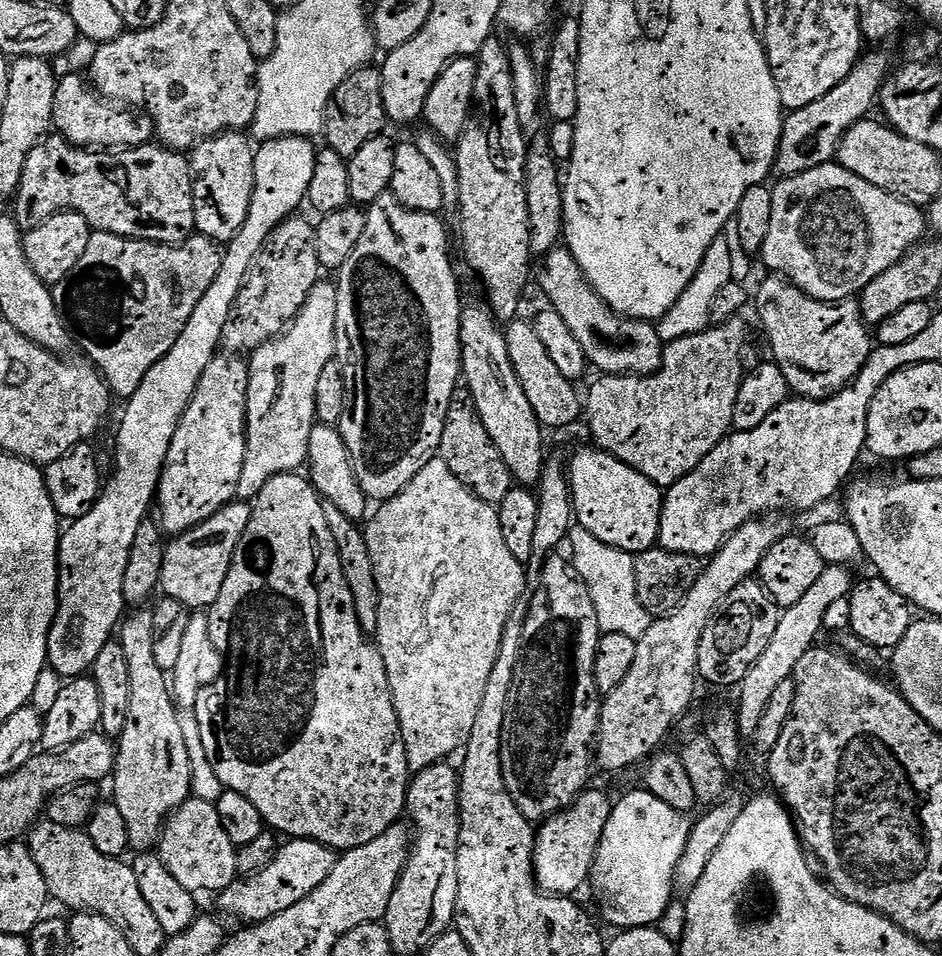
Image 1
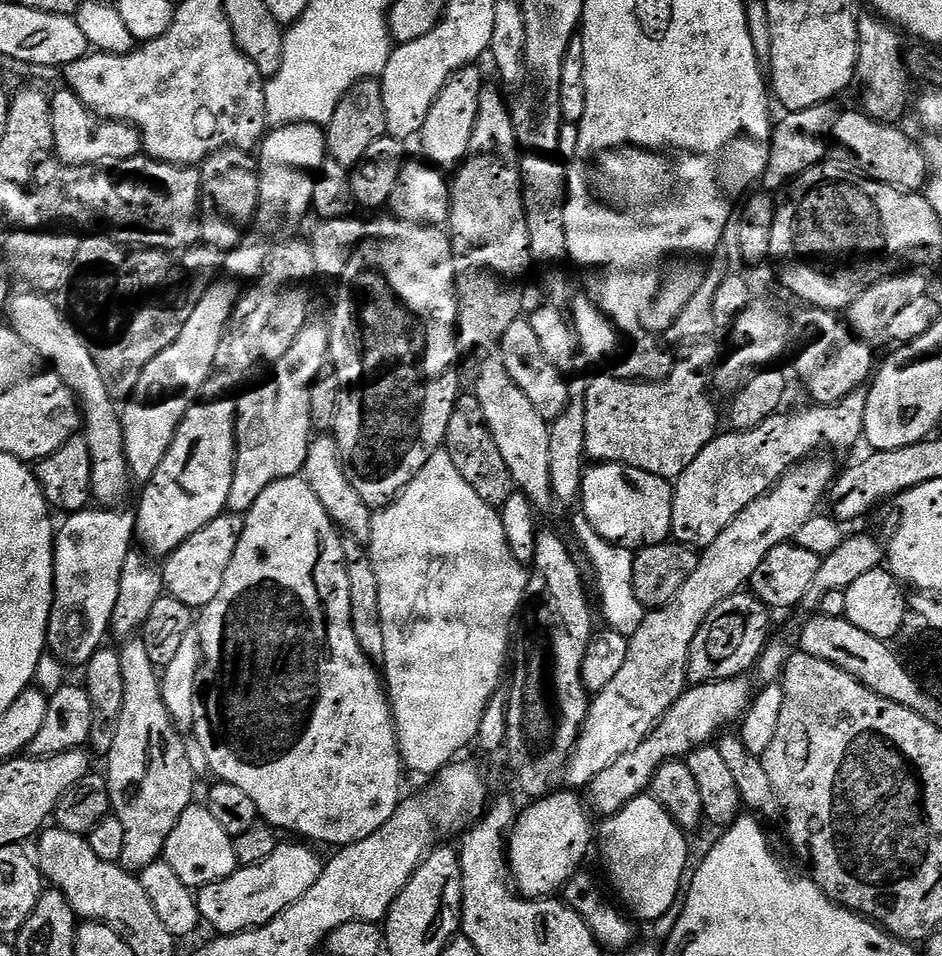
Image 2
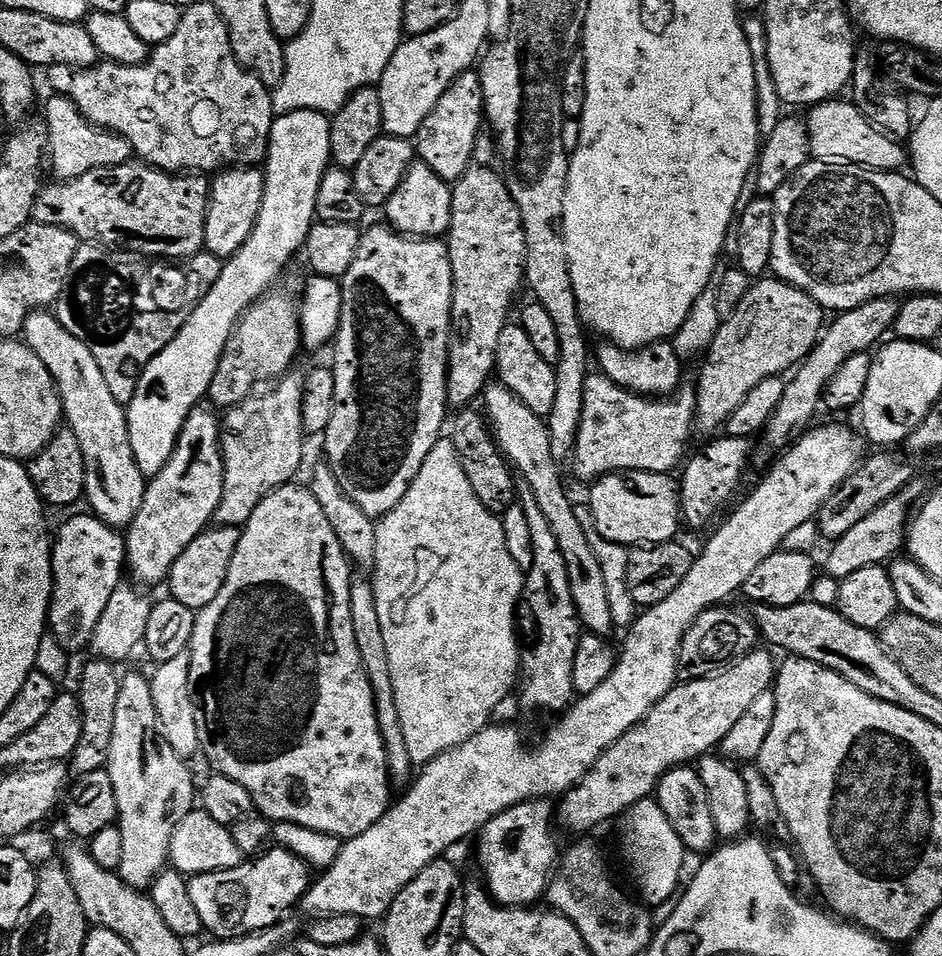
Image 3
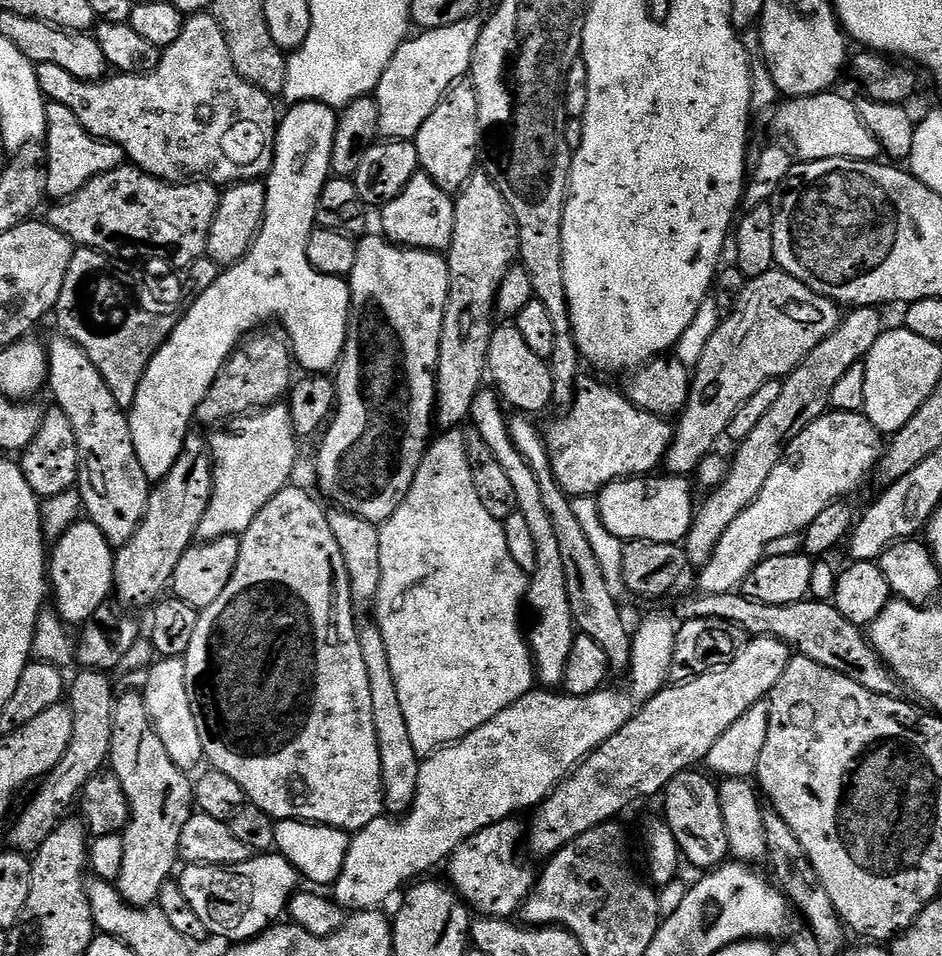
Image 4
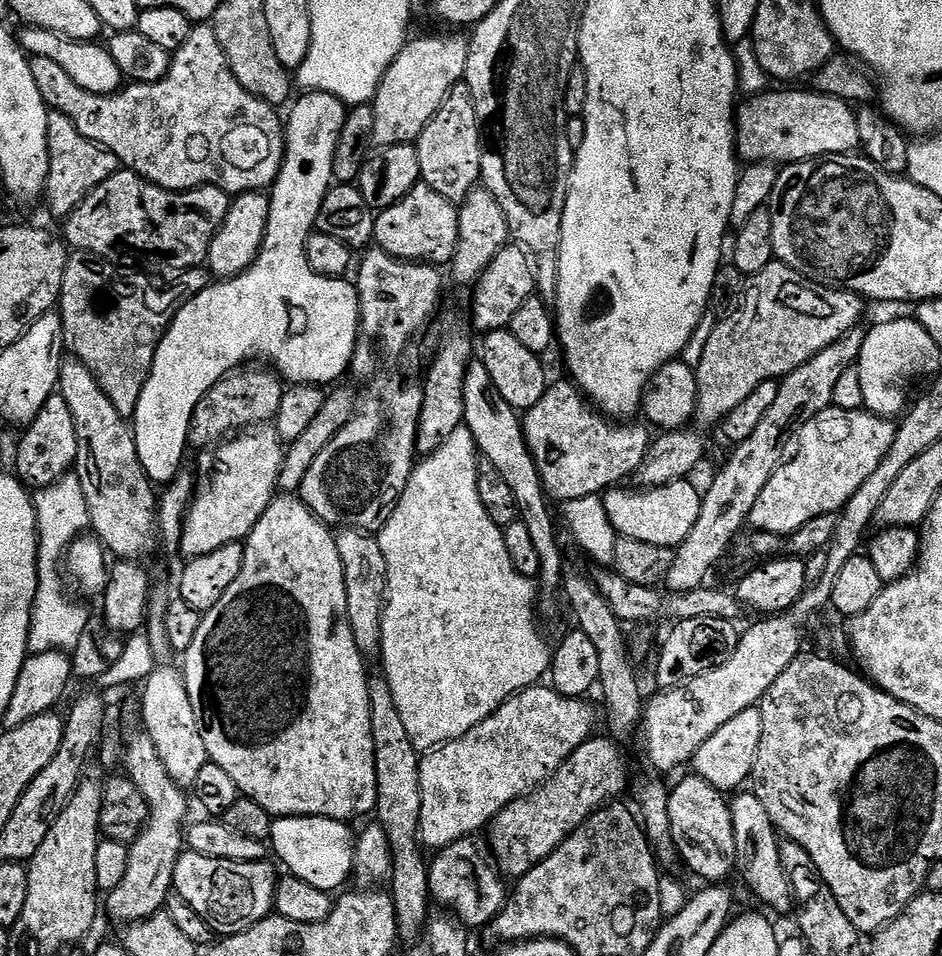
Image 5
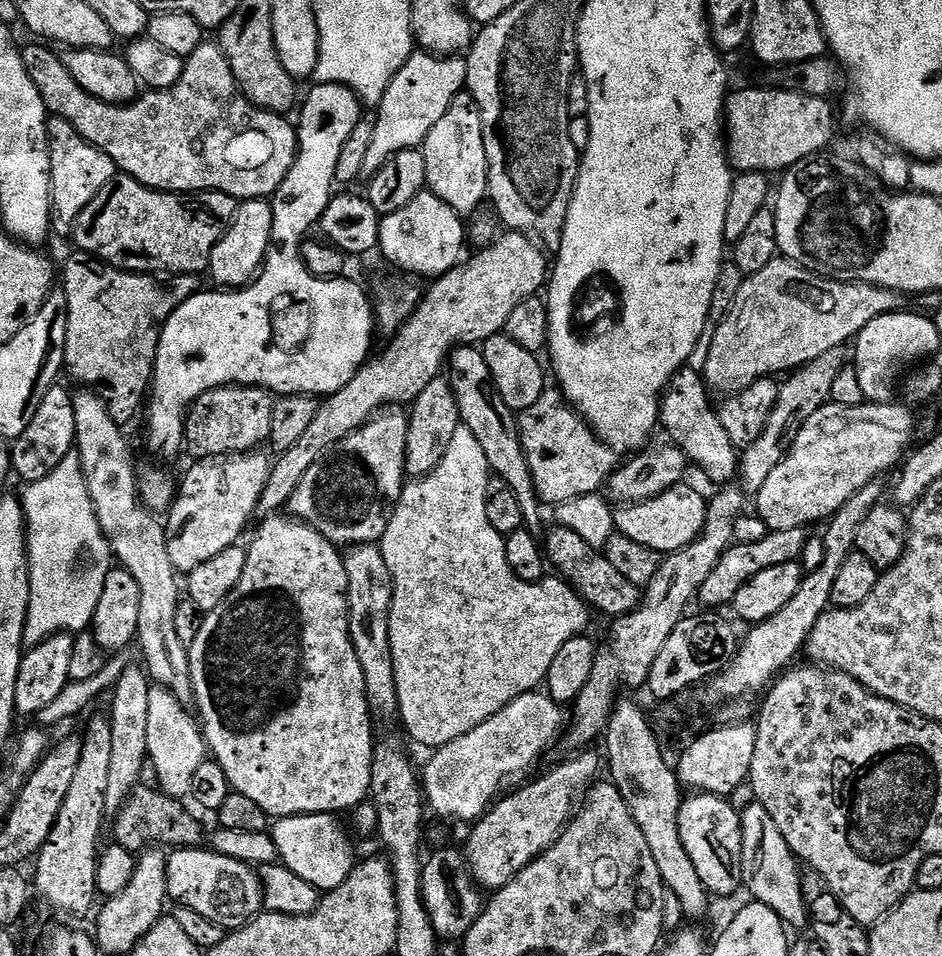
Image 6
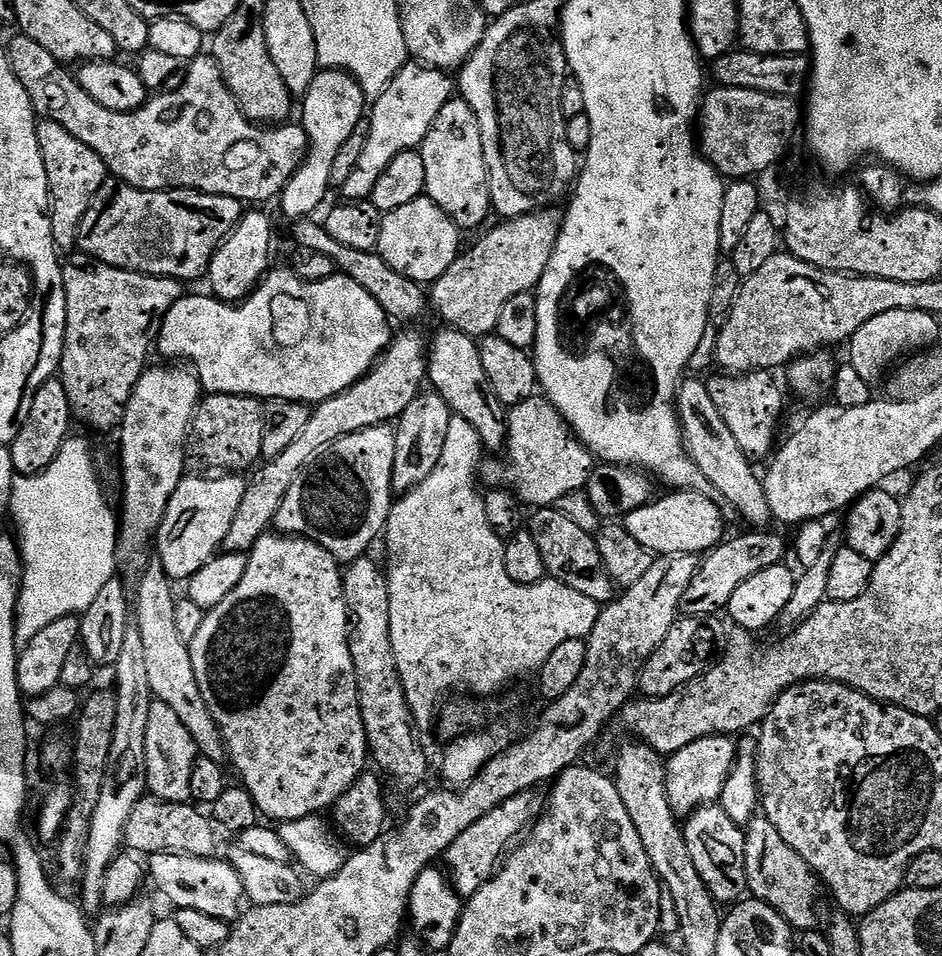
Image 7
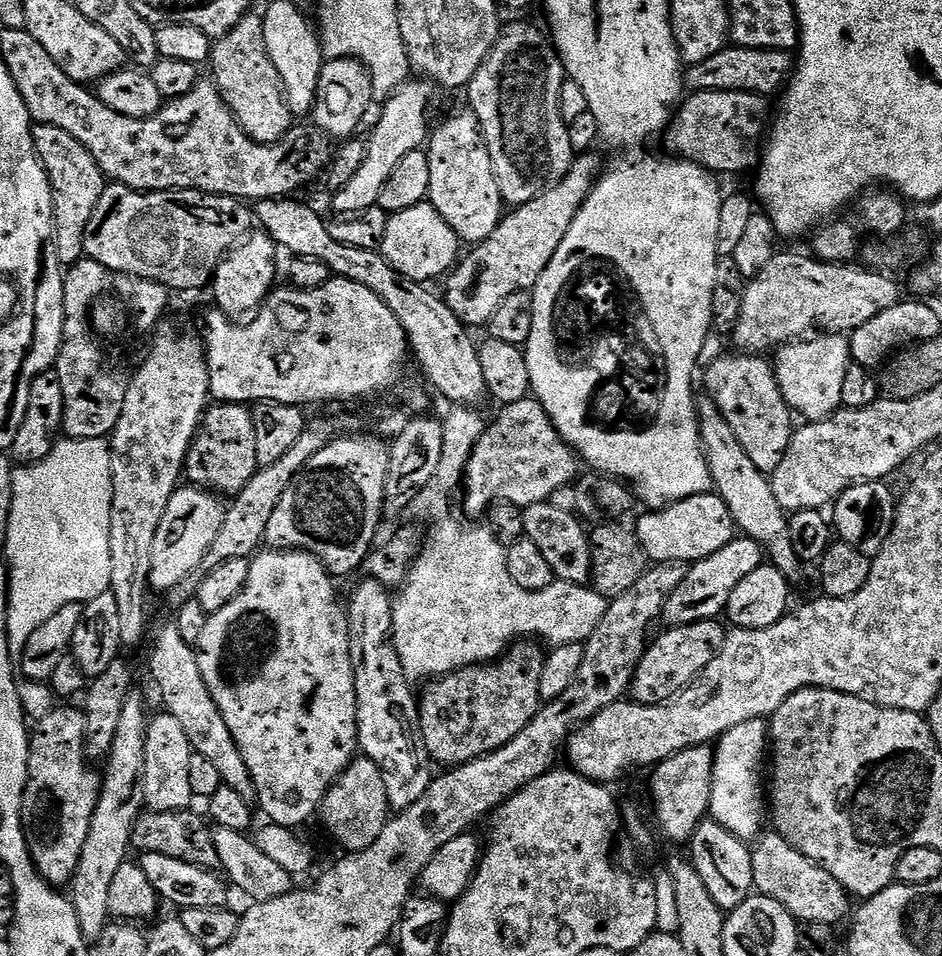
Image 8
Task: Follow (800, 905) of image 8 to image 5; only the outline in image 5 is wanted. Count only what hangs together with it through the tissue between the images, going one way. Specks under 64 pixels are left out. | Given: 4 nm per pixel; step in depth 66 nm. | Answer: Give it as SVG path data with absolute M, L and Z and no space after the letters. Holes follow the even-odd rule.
M740 790L731 797L734 842L736 843L735 871L744 875L744 884L765 904L776 912L791 913L794 908L792 888L788 884L788 873L778 858L778 836L772 827L766 806L750 790Z

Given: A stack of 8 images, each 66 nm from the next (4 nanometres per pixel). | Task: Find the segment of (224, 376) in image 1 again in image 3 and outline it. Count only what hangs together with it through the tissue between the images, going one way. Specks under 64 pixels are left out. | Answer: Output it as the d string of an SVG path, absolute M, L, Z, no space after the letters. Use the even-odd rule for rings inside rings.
M197 406L186 418L170 462L166 462L160 473L147 481L142 510L138 510L134 522L126 529L126 568L131 579L141 585L163 585L167 581L174 562L182 558L182 550L186 550L186 546L190 546L190 542L194 542L194 538L202 535L213 523L222 502L222 420L211 407L204 407Z

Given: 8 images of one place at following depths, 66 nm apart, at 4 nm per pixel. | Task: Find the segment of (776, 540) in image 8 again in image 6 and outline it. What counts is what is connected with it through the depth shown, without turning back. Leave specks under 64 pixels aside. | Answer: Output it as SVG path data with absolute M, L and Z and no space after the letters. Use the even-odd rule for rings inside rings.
M685 366L672 375L672 381L662 393L659 427L669 436L671 443L681 448L693 465L696 464L716 483L724 486L738 476L738 450L730 442L730 434L722 427L720 413L708 401L710 390L697 369Z

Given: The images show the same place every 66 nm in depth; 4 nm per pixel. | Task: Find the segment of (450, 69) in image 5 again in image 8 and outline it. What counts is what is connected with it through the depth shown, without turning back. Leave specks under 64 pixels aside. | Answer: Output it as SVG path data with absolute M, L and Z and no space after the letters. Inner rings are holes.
M412 78L383 101L384 109L380 112L380 121L377 122L372 137L367 137L366 158L358 174L354 174L354 178L350 178L350 182L346 182L346 186L342 186L342 190L331 197L336 214L347 218L379 205L382 186L386 186L386 178L394 174L394 166L398 166L398 162L402 162L406 154L421 151L425 147L430 136L428 103L435 98L436 92L438 93L437 85L427 79Z

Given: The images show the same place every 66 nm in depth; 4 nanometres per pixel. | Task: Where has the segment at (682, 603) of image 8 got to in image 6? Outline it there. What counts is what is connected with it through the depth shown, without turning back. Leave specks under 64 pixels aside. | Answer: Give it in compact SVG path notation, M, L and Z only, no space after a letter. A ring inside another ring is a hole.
M795 527L791 530L769 531L761 542L752 542L732 545L718 558L718 566L706 582L702 582L699 603L704 603L708 610L720 610L720 607L731 605L732 600L754 578L754 574L762 574L762 570L770 570L770 566L782 566L783 564L795 564L805 548L805 544L811 536L808 528Z

